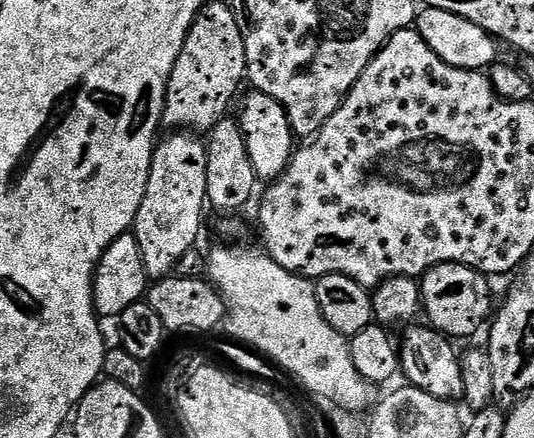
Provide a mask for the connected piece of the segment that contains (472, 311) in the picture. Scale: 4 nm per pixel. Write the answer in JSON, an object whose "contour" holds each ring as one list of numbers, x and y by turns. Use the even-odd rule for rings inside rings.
{"contour":[[442,262,433,266,420,280,425,317,434,329,450,338,468,336,489,319,494,308,491,282,481,271,458,262]]}

